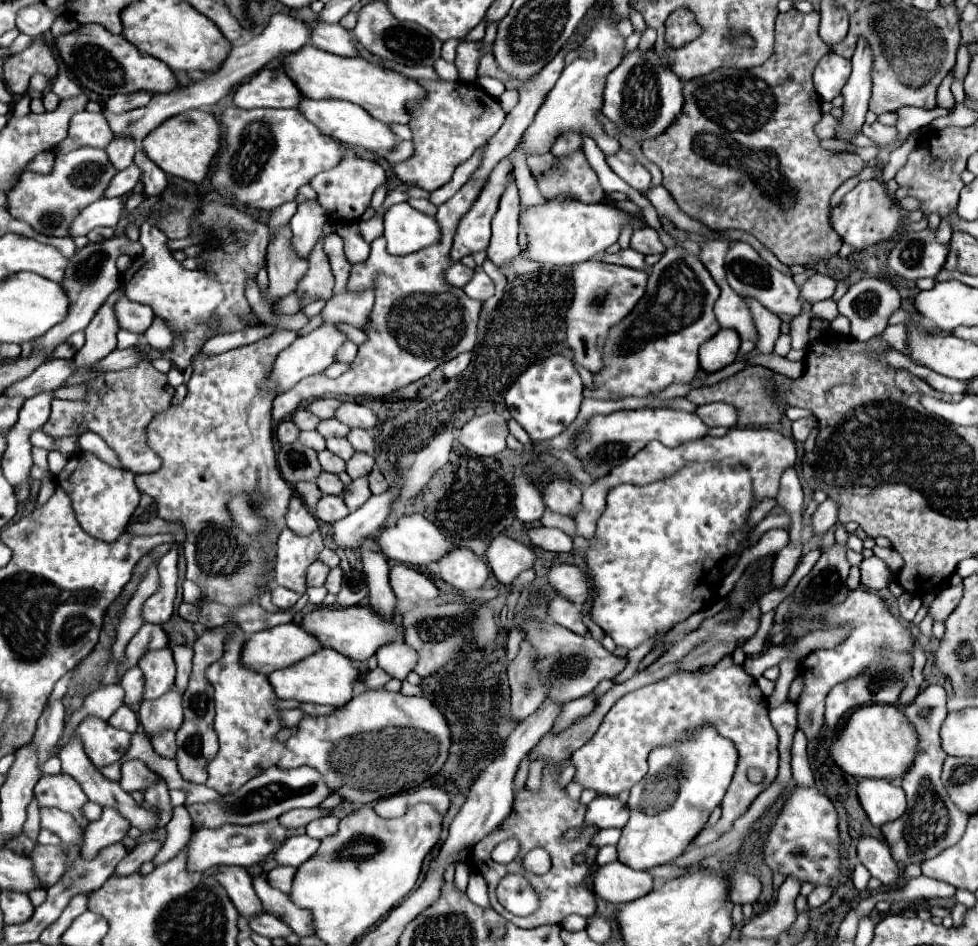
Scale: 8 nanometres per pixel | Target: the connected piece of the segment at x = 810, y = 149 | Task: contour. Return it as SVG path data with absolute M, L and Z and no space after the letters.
M793 7L787 13L779 13L777 23L775 23L775 51L763 65L747 69L747 71L737 71L737 69L723 67L719 71L713 71L711 75L685 81L685 87L683 87L685 105L683 105L681 115L671 123L671 127L663 135L641 143L643 155L661 169L663 187L673 195L673 199L677 199L681 211L685 211L689 217L709 225L715 231L719 231L719 229L747 231L747 233L755 235L767 249L771 249L773 255L781 263L785 263L785 265L803 265L803 267L815 267L817 263L829 261L833 255L837 255L837 251L841 247L841 239L835 237L835 233L833 233L833 229L829 225L829 199L831 199L831 195L835 193L835 189L841 183L845 183L847 179L859 175L861 169L865 167L865 161L857 153L847 153L847 151L845 153L831 153L831 151L821 147L821 139L815 135L815 125L819 123L819 119L823 115L821 115L821 101L819 101L821 97L813 87L813 69L829 53L829 47L821 41L817 31L819 31L819 11L801 13L801 11L797 11Z

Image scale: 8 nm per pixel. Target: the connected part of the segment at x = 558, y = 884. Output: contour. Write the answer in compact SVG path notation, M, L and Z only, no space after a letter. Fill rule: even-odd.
M553 769L553 771L547 771L543 773L541 777L541 789L539 791L531 791L527 789L525 785L521 789L515 791L515 799L513 799L513 809L511 813L507 815L507 819L503 819L503 823L499 823L499 827L495 827L495 831L491 831L491 835L487 835L485 839L481 839L469 853L467 857L467 865L471 867L471 873L481 873L489 885L489 899L491 899L491 907L503 915L507 921L523 927L523 929L531 929L531 927L539 927L539 925L557 925L561 923L565 917L577 913L581 917L591 917L597 909L595 905L595 895L593 891L589 889L587 881L589 875L591 875L591 869L595 865L595 855L599 851L599 847L593 847L591 845L591 839L595 837L595 833L599 831L599 827L589 827L585 825L585 805L581 801L575 801L567 795L567 789L561 787L557 783L559 779L559 773L561 769ZM569 827L583 827L583 835L579 839L575 839L573 843L567 843L563 841L563 833L569 829ZM509 837L515 837L519 843L521 843L521 851L517 855L517 859L509 865L501 865L501 863L495 863L491 859L491 851L493 847L503 841L503 839L509 839ZM535 847L541 847L545 849L549 855L551 855L551 871L547 871L545 875L535 875L535 873L529 873L527 871L527 879L531 881L533 889L537 891L539 899L541 899L541 907L529 915L529 917L515 917L511 915L503 905L499 905L497 897L495 897L495 887L499 883L499 879L503 879L509 871L525 871L523 869L523 857L535 849ZM585 851L587 853L587 861L583 865L575 865L573 863L573 857L577 853Z

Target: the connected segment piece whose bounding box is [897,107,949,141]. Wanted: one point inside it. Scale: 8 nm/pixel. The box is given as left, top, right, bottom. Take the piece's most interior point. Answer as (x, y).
(914, 118)

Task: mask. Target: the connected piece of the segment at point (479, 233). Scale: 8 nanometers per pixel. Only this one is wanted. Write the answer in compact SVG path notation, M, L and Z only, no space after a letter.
M507 155L491 171L491 175L489 175L489 179L487 179L487 183L483 187L483 193L479 193L479 197L475 199L471 209L459 221L459 227L457 227L455 237L453 237L453 247L451 247L451 259L453 261L459 261L461 257L471 255L475 251L483 251L489 245L489 239L491 239L491 219L497 213L497 205L499 205L499 199L501 199L503 191L507 189L507 183L513 179L513 169L515 169L513 167L513 155Z

